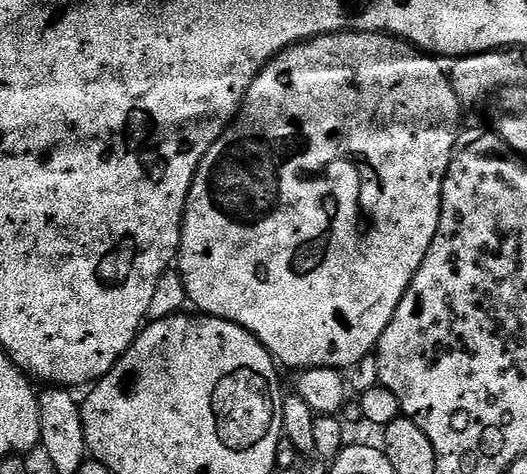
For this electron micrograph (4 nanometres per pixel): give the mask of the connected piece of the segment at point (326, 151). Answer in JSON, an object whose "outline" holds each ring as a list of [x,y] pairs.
{"outline":[[[363,32],[324,34],[320,38],[309,38],[308,41],[299,42],[297,46],[290,46],[288,49],[282,51],[281,54],[273,56],[260,69],[259,74],[256,75],[255,80],[250,84],[250,88],[244,97],[244,102],[240,105],[240,110],[236,113],[236,118],[228,125],[226,132],[222,132],[222,136],[218,136],[218,140],[212,145],[210,152],[206,152],[206,156],[202,156],[202,160],[198,164],[198,172],[190,184],[190,192],[188,193],[186,208],[184,209],[184,223],[182,224],[180,252],[178,255],[178,271],[185,284],[187,301],[192,306],[193,304],[196,305],[193,307],[199,313],[207,314],[214,318],[221,318],[227,322],[233,322],[249,330],[268,349],[269,354],[272,355],[273,359],[281,367],[289,366],[292,372],[313,370],[314,368],[322,368],[323,366],[347,368],[355,364],[358,360],[365,358],[366,355],[373,353],[376,343],[380,341],[382,332],[386,332],[386,328],[390,324],[390,320],[394,316],[394,312],[398,308],[398,304],[402,300],[406,288],[414,280],[414,276],[418,272],[422,260],[426,260],[426,252],[438,232],[442,184],[444,183],[446,172],[450,168],[452,153],[458,148],[456,133],[460,130],[460,113],[462,113],[462,107],[458,96],[454,92],[445,67],[443,70],[439,64],[441,65],[433,55],[425,54],[417,50],[415,46],[401,39],[393,38],[390,34],[365,34]]]}

